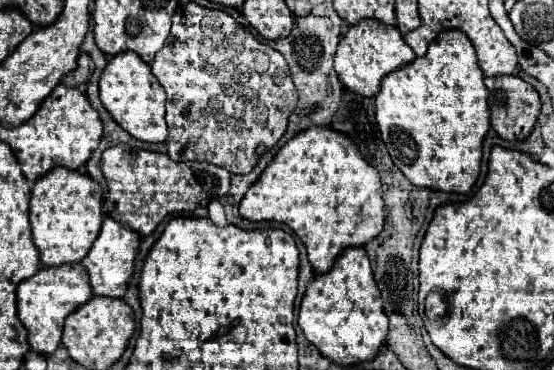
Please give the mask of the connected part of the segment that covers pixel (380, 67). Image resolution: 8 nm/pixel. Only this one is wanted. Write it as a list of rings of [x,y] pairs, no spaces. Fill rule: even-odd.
[[[362,20],[346,32],[346,36],[340,40],[340,46],[334,56],[334,70],[340,78],[340,82],[348,90],[356,90],[364,96],[374,96],[380,90],[380,80],[400,68],[402,64],[408,64],[416,58],[412,48],[404,42],[402,34],[396,26],[388,26],[380,20]]]

